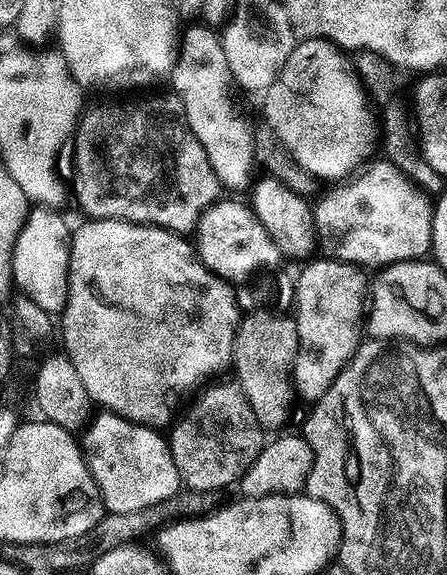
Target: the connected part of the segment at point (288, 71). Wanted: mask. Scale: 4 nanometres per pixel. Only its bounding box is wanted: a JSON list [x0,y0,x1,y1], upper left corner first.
[262,37,378,183]

